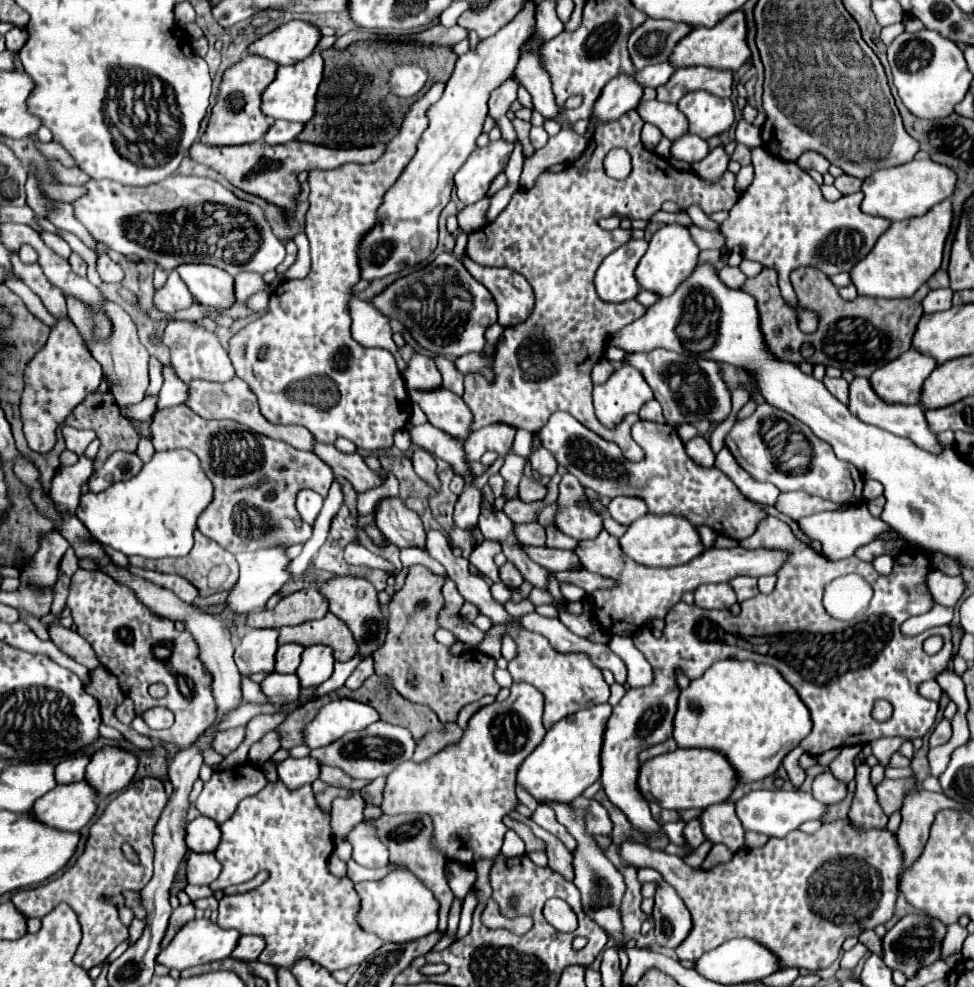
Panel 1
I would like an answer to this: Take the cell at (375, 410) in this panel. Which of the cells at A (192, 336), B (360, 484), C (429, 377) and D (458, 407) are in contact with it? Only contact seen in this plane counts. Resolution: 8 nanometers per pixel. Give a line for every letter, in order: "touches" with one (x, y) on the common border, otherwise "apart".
A: touches (231, 362)
B: touches (324, 443)
C: touches (403, 381)
D: touches (408, 396)

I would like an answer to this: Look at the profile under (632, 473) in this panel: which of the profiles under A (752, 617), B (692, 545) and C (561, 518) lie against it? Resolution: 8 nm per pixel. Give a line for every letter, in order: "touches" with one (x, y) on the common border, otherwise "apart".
A: touches (755, 530)
B: touches (674, 514)
C: touches (577, 479)

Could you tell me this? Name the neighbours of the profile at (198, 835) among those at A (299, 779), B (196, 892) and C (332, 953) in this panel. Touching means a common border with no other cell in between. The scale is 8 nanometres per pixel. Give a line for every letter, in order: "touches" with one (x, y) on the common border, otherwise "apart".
A: apart
B: apart
C: touches (220, 838)

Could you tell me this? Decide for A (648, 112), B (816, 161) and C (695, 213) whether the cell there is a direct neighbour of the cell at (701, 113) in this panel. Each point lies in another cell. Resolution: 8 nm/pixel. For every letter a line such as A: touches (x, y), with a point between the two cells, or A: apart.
A: touches (685, 117)
B: apart
C: apart

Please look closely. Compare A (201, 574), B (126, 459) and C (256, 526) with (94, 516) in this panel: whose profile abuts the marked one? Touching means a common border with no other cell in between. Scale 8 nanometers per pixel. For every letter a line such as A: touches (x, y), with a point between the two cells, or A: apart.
A: touches (179, 556)
B: touches (117, 481)
C: touches (203, 471)

